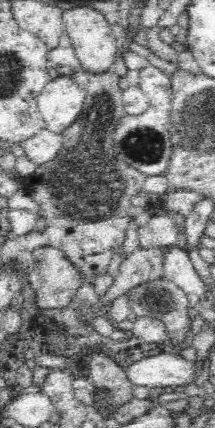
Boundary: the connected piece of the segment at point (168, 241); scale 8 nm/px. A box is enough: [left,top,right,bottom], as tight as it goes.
[139,213,184,248]

